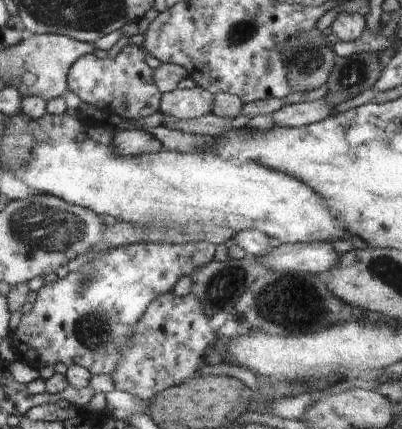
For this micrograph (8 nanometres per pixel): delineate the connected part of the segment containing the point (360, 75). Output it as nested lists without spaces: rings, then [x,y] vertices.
[[[378,52],[354,53],[347,57],[337,57],[330,73],[326,99],[334,106],[358,96],[368,88],[373,88],[384,70],[383,58]]]

